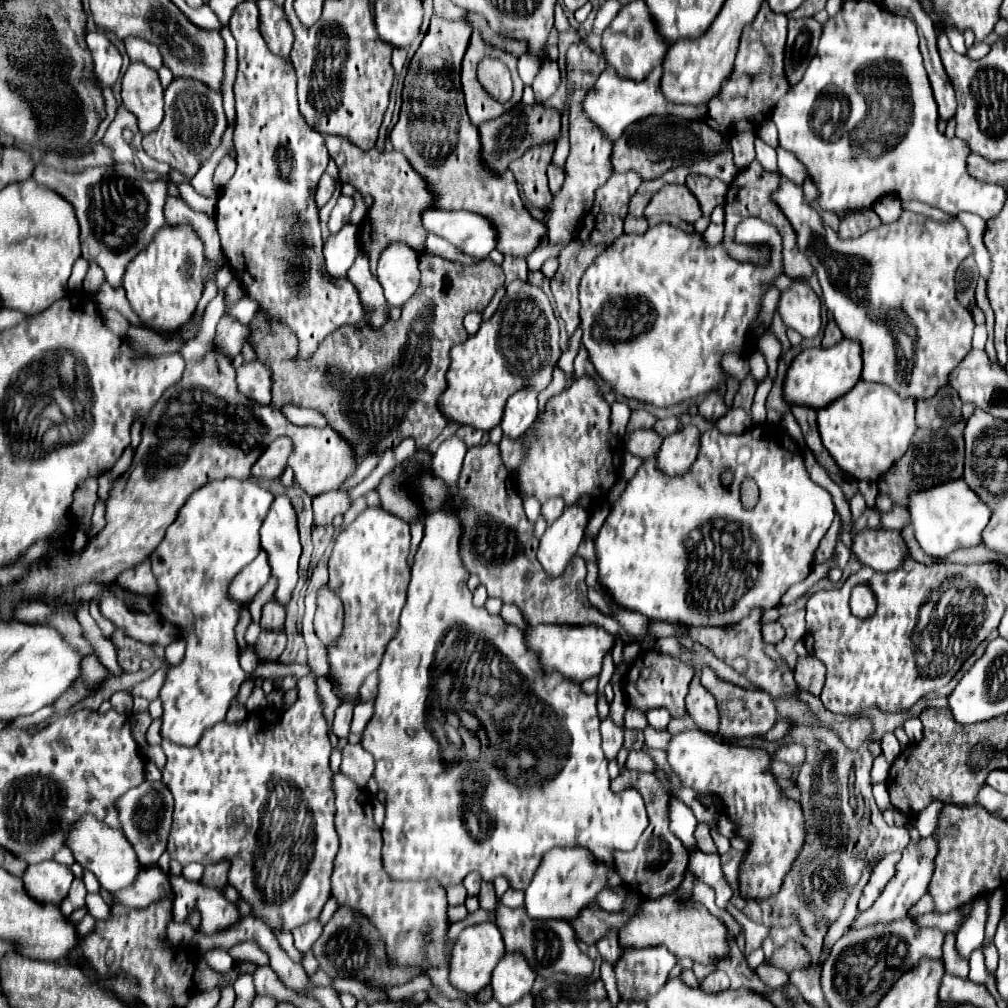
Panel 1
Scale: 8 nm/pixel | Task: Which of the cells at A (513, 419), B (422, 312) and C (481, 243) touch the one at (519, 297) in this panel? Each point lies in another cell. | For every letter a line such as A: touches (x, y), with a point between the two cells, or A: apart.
A: touches (512, 394)
B: touches (447, 381)
C: apart

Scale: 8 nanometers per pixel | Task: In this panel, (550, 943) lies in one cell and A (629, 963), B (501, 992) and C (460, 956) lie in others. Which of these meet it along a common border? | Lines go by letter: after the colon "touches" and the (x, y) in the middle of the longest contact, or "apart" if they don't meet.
A: apart
B: touches (525, 958)
C: touches (501, 935)

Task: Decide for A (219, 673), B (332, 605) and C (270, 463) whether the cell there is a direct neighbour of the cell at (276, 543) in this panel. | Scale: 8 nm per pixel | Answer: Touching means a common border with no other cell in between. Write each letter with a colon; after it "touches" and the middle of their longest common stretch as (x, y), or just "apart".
A: touches (263, 521)
B: apart
C: apart

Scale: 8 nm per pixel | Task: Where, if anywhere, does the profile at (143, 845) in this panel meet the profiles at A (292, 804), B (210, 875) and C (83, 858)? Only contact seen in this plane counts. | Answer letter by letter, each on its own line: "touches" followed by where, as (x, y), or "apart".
A: touches (173, 811)
B: apart
C: touches (132, 847)

